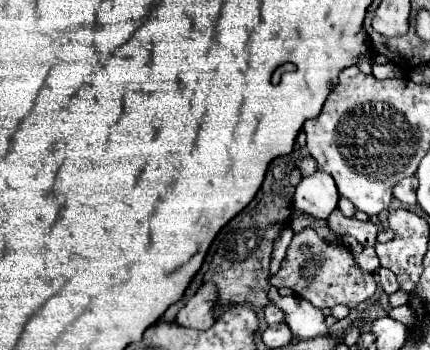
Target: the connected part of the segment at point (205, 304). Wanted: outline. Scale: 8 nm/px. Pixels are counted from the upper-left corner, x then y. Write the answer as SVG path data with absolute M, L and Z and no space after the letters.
M203 284L191 296L191 300L177 312L175 322L185 328L207 330L215 322L213 310L215 310L215 286Z

